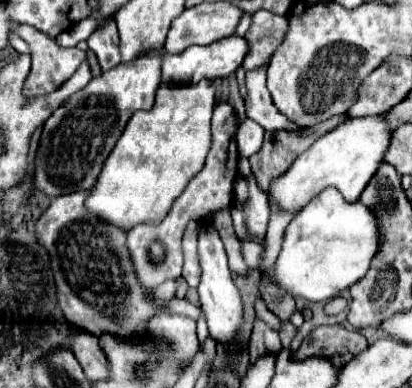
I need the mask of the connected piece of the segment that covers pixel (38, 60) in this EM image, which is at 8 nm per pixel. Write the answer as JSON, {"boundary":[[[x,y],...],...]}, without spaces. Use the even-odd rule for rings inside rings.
{"boundary":[[[17,27],[17,35],[31,47],[33,67],[25,81],[25,95],[47,95],[59,89],[87,59],[87,53],[73,47],[63,49],[49,39],[49,35],[41,35],[33,27]]]}

